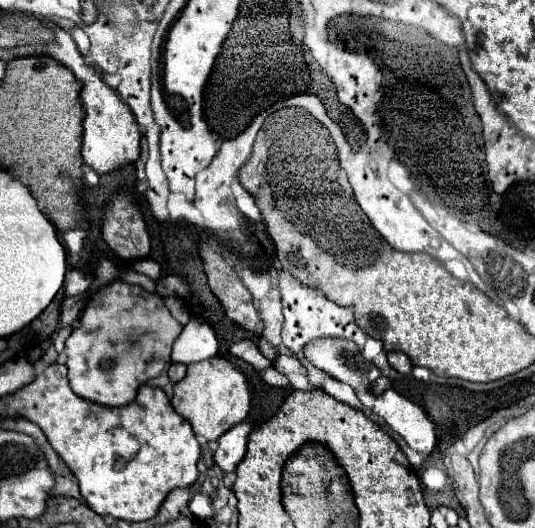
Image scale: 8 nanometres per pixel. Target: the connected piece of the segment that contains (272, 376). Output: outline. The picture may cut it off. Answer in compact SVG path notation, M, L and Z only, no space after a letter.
M269 366L269 368L263 370L263 372L259 372L259 376L261 376L261 380L263 380L265 384L271 384L271 386L275 386L275 388L283 388L283 390L289 390L289 388L291 388L289 380L287 380L283 374L279 374L273 366Z

